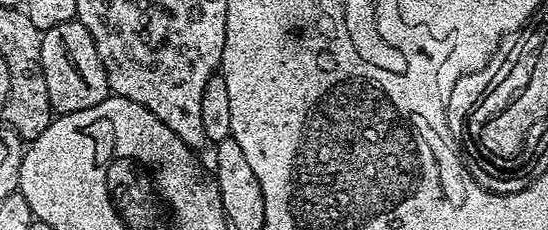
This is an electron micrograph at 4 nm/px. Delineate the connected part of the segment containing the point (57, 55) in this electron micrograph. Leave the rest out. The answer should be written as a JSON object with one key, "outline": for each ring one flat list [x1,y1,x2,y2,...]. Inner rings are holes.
{"outline":[[80,21,56,24,42,35,40,60,44,68,44,84,48,84,48,100,55,115,84,112,106,98,111,97,108,76,104,64,100,64,100,52,92,40,92,32]]}

